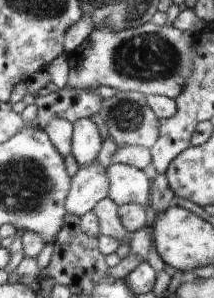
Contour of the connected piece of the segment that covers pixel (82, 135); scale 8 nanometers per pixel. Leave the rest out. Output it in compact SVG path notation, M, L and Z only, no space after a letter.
M79 119L73 123L73 137L71 138L71 154L75 157L79 167L87 167L97 161L97 153L101 149L101 137L97 127L91 119Z

